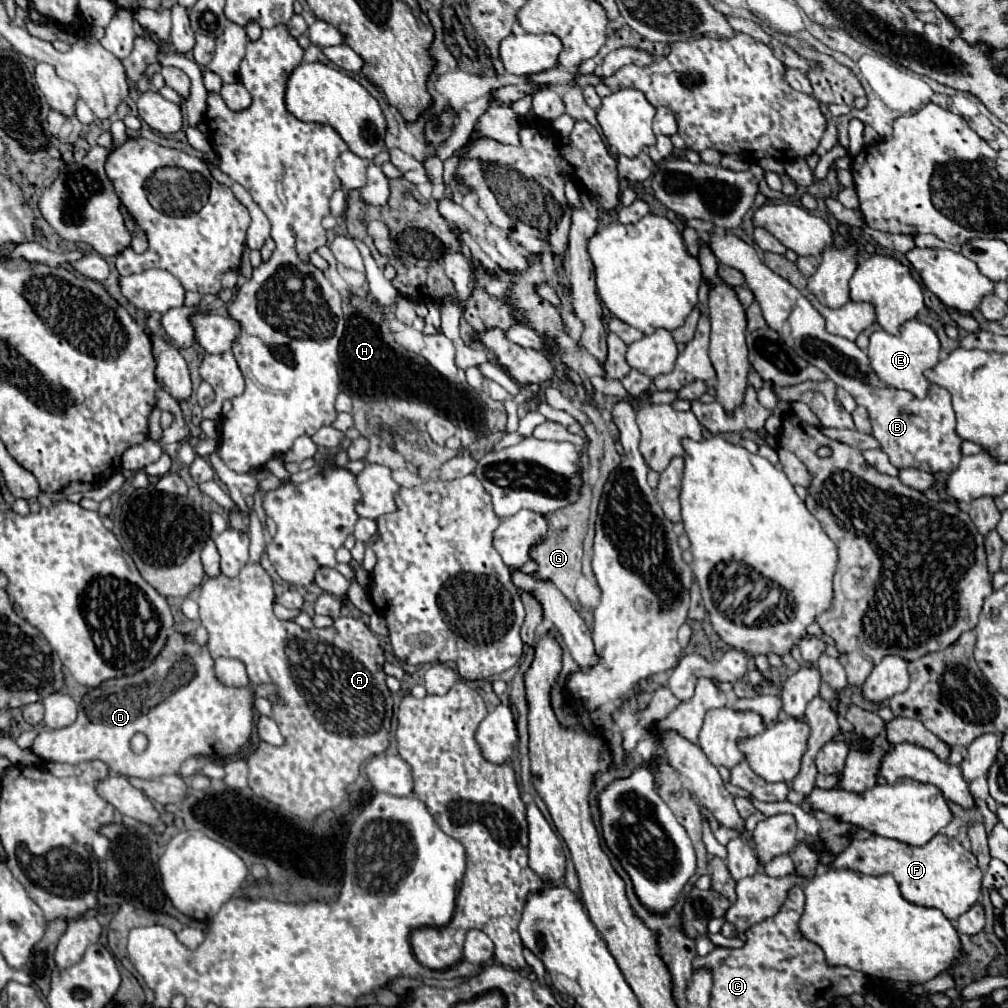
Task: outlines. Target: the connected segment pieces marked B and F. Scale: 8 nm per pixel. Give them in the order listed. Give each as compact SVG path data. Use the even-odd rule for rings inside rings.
M712 232L706 240L716 254L718 262L738 268L746 276L748 288L754 292L762 314L772 330L776 330L782 340L806 362L820 368L836 386L848 390L854 400L866 406L872 422L872 434L880 442L882 450L888 454L890 462L898 468L916 468L926 472L954 472L962 458L962 438L956 434L956 416L952 408L950 392L942 386L932 384L928 396L924 400L916 398L906 390L898 390L894 386L884 384L870 366L870 358L864 350L842 336L834 336L826 330L826 322L822 314L810 304L810 300L800 294L790 282L774 274L756 254L752 246L742 242L732 234L716 234Z
M856 828L854 832L848 832L846 838L850 840L850 844L846 846L846 850L834 856L828 868L852 870L868 876L892 874L906 900L922 906L934 906L942 910L948 920L954 920L962 912L970 910L970 906L980 896L982 872L976 864L976 858L970 850L964 850L964 846L950 836L936 834L924 846L908 846L904 842L882 838L868 830Z

